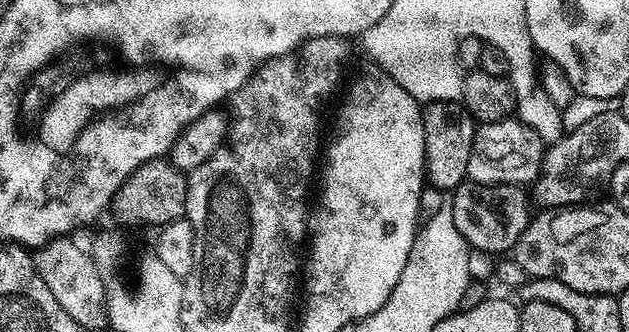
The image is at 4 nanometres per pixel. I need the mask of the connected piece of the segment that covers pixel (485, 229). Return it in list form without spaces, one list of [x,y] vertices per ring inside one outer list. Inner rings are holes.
[[[466,179],[451,192],[451,207],[455,226],[468,242],[470,249],[488,254],[508,253],[519,242],[523,230],[527,230],[531,219],[526,189],[520,184],[477,184]]]

